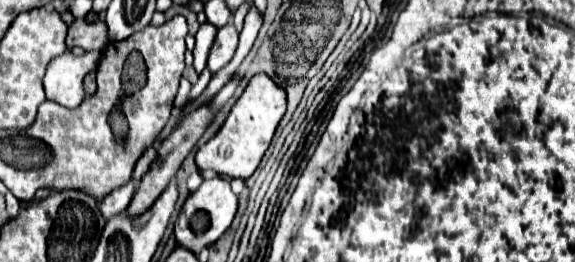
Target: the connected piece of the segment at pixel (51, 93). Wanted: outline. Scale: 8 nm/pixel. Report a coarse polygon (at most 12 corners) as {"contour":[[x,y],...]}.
{"contour":[[100,52],[50,60],[46,98],[76,108],[86,96],[82,80],[96,70]]}

